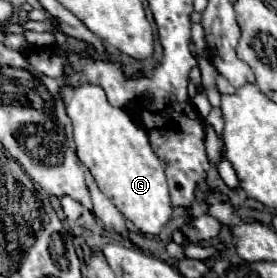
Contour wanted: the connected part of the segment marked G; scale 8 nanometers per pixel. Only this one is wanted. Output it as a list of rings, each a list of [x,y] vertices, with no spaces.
[[[95,84],[73,88],[67,114],[75,130],[77,156],[89,168],[101,192],[137,226],[137,230],[157,236],[165,222],[171,220],[173,206],[165,182],[165,164],[155,156],[149,136],[137,124],[137,118],[123,108],[111,106],[103,88]]]

